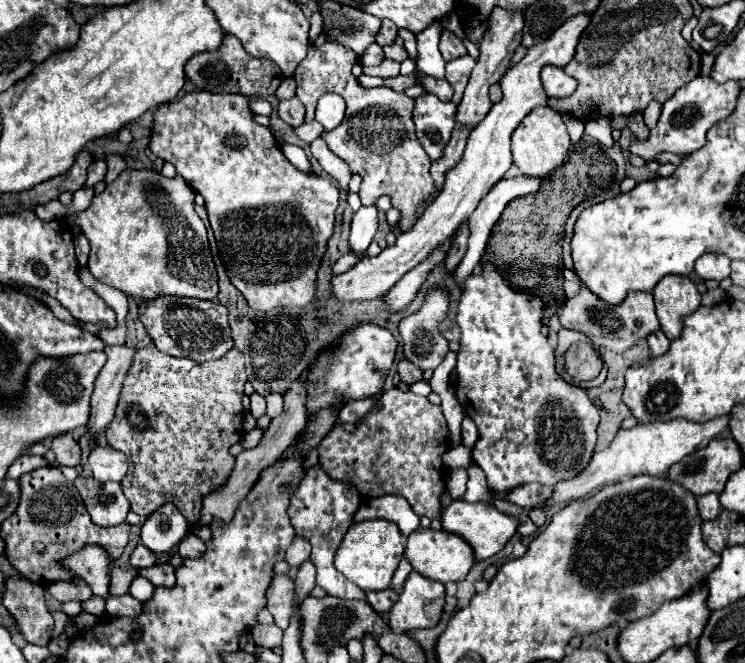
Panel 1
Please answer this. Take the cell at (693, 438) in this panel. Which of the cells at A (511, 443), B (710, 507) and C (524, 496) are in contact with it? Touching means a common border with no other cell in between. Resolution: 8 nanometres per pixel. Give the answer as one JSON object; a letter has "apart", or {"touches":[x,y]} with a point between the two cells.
{"A":{"touches":[579,473]},"B":"apart","C":{"touches":[551,497]}}

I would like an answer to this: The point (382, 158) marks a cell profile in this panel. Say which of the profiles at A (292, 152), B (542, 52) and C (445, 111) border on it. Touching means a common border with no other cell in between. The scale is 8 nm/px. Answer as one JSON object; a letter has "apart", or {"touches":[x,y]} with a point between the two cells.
{"A":"apart","B":{"touches":[410,228]},"C":{"touches":[416,134]}}

